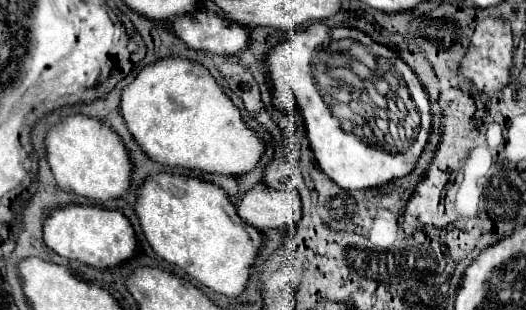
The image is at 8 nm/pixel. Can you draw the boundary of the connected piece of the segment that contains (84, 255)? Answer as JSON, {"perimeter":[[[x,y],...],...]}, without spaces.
{"perimeter":[[[63,205],[51,209],[43,221],[43,239],[45,245],[57,255],[97,269],[109,269],[121,261],[127,261],[133,255],[137,243],[133,227],[121,211],[109,211],[93,205]]]}

